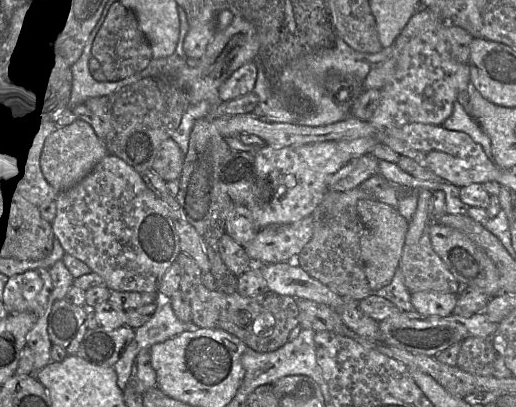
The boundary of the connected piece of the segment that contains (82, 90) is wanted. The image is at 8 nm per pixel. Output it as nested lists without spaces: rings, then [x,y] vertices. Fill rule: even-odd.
[[[96,35],[88,38],[80,58],[70,67],[72,87],[68,104],[69,109],[79,104],[85,104],[89,98],[112,94],[131,83],[139,81],[137,76],[131,76],[127,80],[123,79],[116,82],[98,82],[92,77],[89,71],[89,60],[92,57],[92,44]]]

